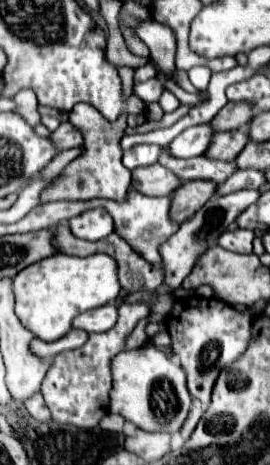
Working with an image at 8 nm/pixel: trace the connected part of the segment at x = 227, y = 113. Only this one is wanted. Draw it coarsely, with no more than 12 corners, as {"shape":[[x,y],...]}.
{"shape":[[228,103],[208,123],[214,133],[248,125],[254,111]]}

